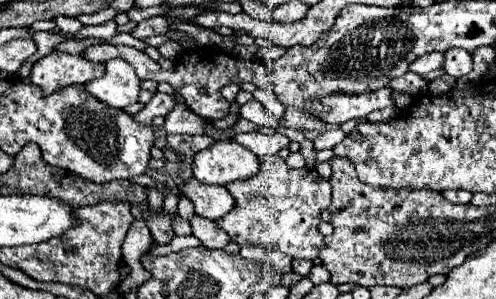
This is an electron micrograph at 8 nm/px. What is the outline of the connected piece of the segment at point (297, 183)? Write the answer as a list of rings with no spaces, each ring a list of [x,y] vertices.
[[[268,156],[262,160],[260,172],[254,178],[232,182],[228,192],[234,196],[236,206],[216,224],[224,228],[234,242],[240,246],[258,244],[268,250],[280,250],[292,258],[318,258],[324,248],[324,236],[318,232],[318,224],[322,222],[320,214],[332,202],[332,188],[316,170],[292,170],[280,156]]]

